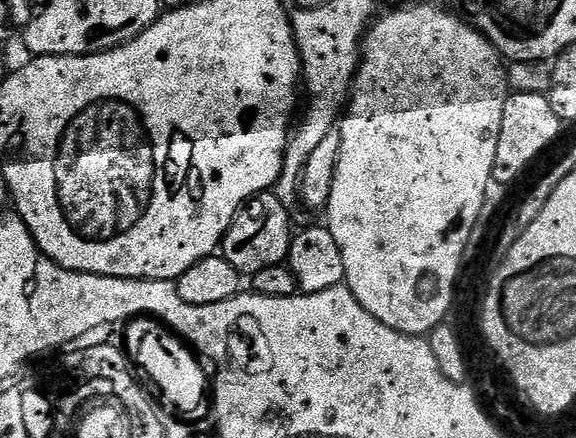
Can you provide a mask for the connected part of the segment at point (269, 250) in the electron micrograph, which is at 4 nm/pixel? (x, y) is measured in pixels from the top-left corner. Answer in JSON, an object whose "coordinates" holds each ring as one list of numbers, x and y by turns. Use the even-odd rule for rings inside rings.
{"coordinates":[[274,192,258,193,231,220,229,231,223,237,221,256,229,263,233,263,233,267,237,267,240,275,250,275,257,271,265,271,265,267,284,264,287,260,287,252,291,250,291,238,293,236,291,217,292,214,283,206,281,199,275,197]]}

